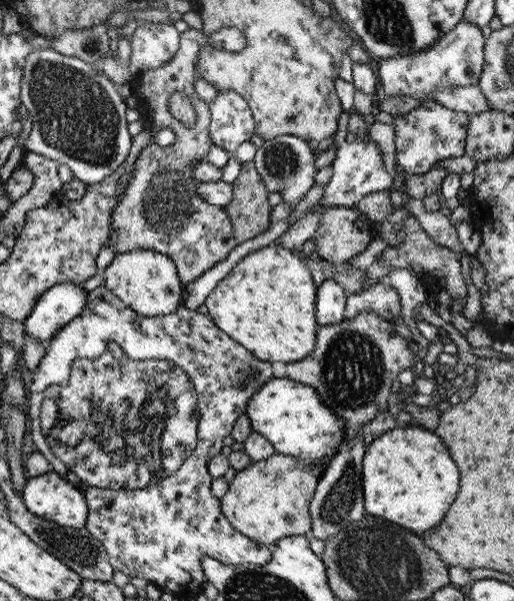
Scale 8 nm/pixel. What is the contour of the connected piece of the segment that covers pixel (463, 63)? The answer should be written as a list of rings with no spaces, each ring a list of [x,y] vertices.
[[[460,20],[452,31],[442,35],[427,50],[380,60],[378,68],[385,94],[404,94],[422,101],[430,99],[430,94],[434,94],[438,88],[477,85],[484,67],[484,46],[485,38],[480,26]]]

